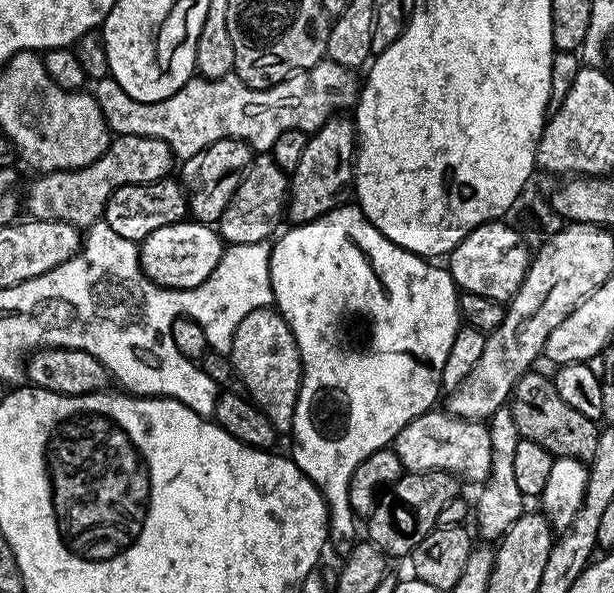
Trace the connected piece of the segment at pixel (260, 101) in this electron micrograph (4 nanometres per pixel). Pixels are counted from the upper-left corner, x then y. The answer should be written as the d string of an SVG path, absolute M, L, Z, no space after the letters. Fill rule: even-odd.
M326 59L268 89L249 89L235 75L214 81L194 75L175 91L175 95L155 103L143 103L131 99L117 80L108 76L96 82L91 92L114 134L163 139L163 143L171 147L174 158L184 159L228 137L246 141L254 151L269 151L283 131L302 129L305 133L314 133L330 117L356 106L359 96L357 76L354 70Z

